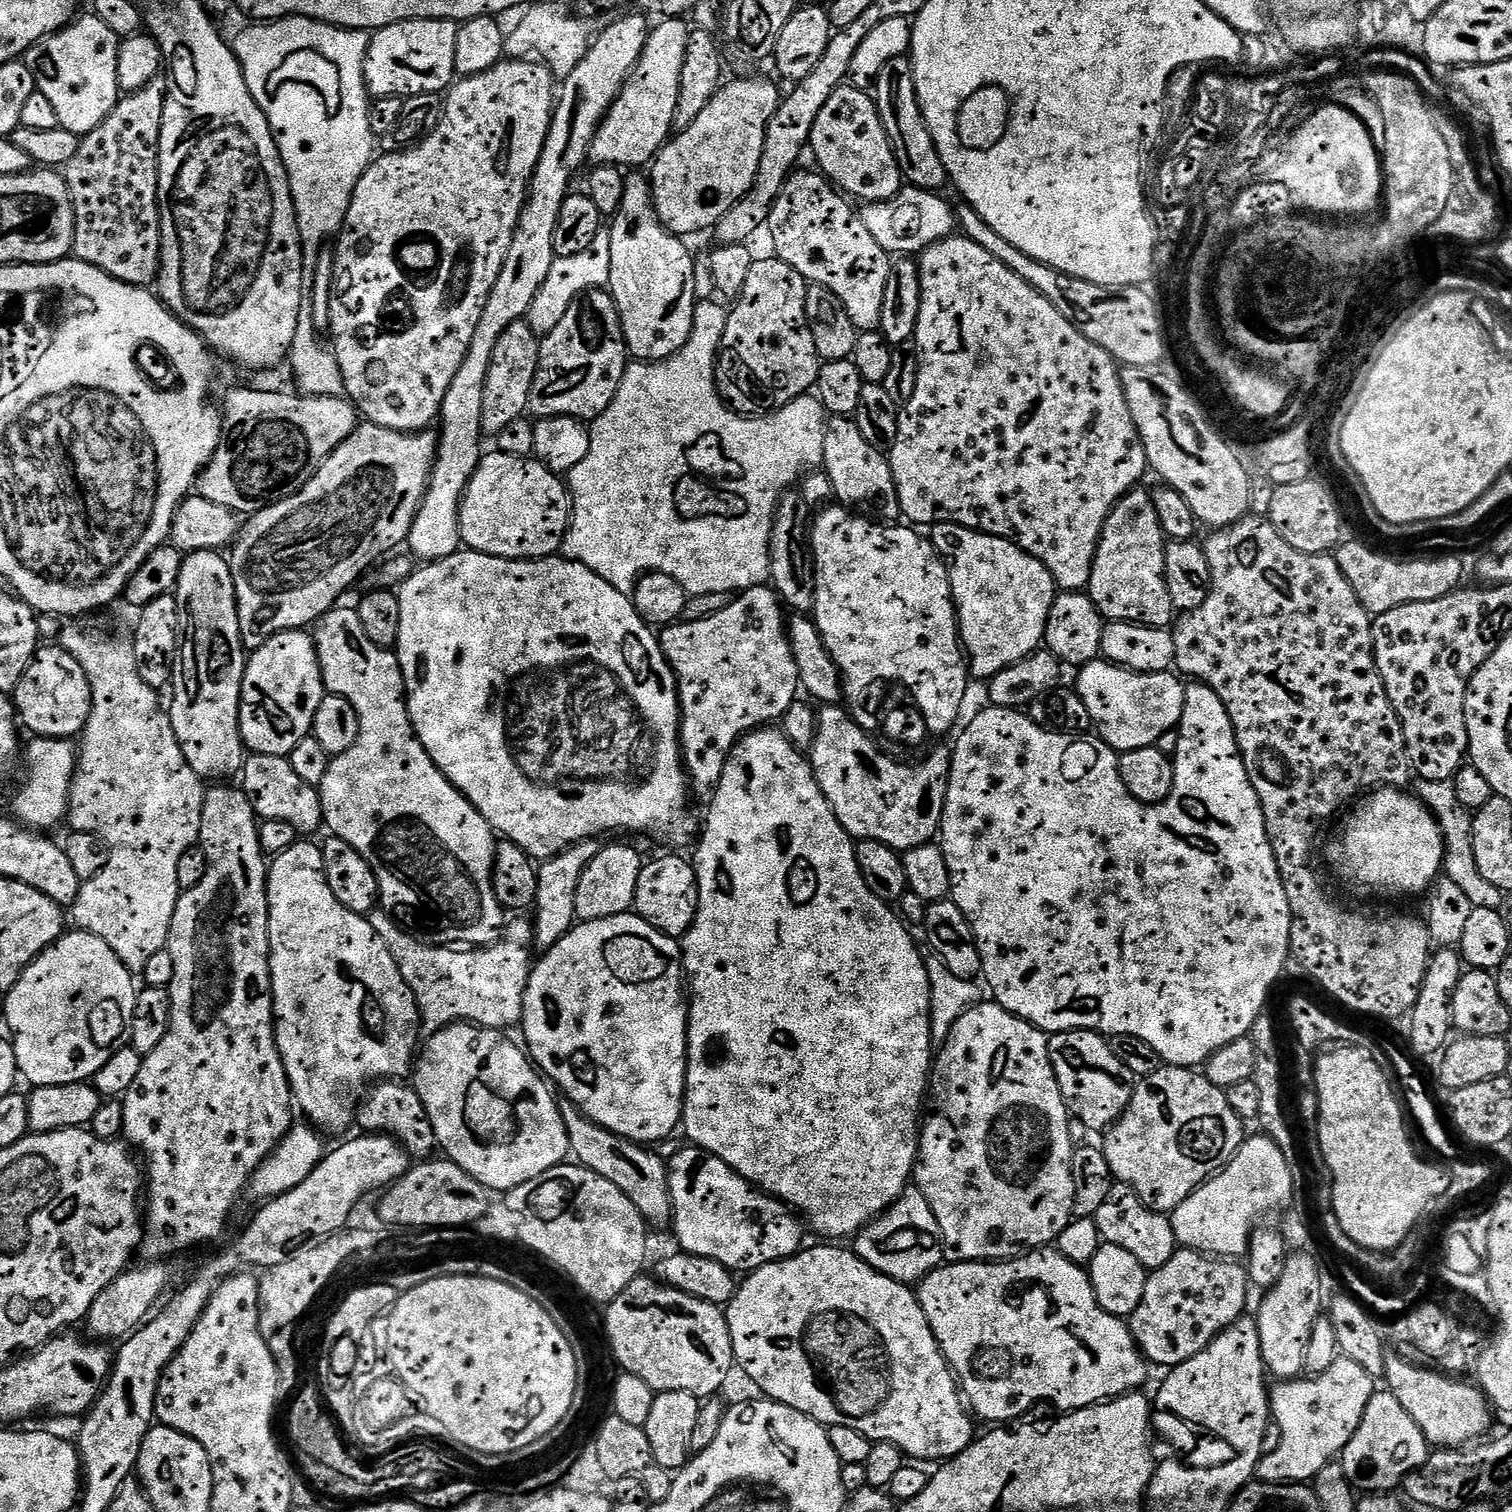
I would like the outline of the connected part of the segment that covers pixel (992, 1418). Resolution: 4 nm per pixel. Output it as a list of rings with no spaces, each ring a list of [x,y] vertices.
[[[1055,1247],[1039,1249],[1035,1252],[1025,1252],[1014,1260],[1001,1260],[999,1262],[977,1262],[974,1264],[953,1264],[945,1262],[935,1268],[927,1278],[918,1285],[918,1299],[926,1318],[930,1322],[930,1330],[934,1338],[940,1343],[944,1356],[948,1359],[948,1367],[956,1373],[963,1399],[967,1407],[977,1417],[989,1420],[989,1425],[1004,1426],[1009,1422],[1019,1421],[1039,1400],[1060,1408],[1056,1410],[1075,1410],[1088,1408],[1091,1404],[1102,1404],[1106,1400],[1117,1396],[1126,1396],[1129,1392],[1143,1389],[1144,1379],[1148,1376],[1149,1361],[1145,1360],[1140,1349],[1136,1347],[1136,1339],[1132,1337],[1132,1329],[1119,1316],[1111,1316],[1096,1300],[1092,1289],[1092,1277],[1081,1265],[1070,1262]]]

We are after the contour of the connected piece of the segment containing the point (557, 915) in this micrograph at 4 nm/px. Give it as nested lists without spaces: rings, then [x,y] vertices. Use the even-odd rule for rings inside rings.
[[[599,839],[584,840],[580,844],[571,844],[565,852],[560,852],[539,865],[538,894],[534,905],[534,944],[537,949],[554,947],[577,923],[574,898],[578,894],[578,882],[582,878],[582,870],[590,866],[594,854],[598,854],[601,847]]]

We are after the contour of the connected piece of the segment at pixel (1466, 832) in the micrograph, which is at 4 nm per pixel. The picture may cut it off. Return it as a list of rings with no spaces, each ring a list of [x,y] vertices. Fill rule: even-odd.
[[[1417,781],[1414,792],[1417,799],[1422,800],[1439,822],[1444,840],[1444,867],[1443,873],[1452,882],[1456,883],[1467,895],[1470,904],[1478,909],[1498,910],[1506,900],[1503,892],[1487,882],[1482,874],[1478,874],[1478,864],[1474,857],[1473,846],[1473,813],[1464,807],[1458,800],[1456,785],[1453,781]]]

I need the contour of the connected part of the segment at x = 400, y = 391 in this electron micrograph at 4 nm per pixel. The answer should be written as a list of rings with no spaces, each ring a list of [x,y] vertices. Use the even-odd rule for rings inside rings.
[[[505,58],[500,63],[495,64],[490,70],[486,70],[482,74],[474,74],[473,76],[466,76],[457,79],[453,83],[450,91],[447,93],[444,100],[444,114],[440,119],[440,124],[434,130],[434,134],[430,134],[414,148],[406,148],[397,150],[387,154],[380,154],[373,159],[372,163],[368,165],[368,169],[362,174],[362,178],[358,182],[358,186],[354,186],[354,194],[350,198],[350,210],[346,214],[343,226],[340,227],[338,239],[335,241],[336,248],[334,247],[334,259],[336,261],[336,278],[334,281],[334,288],[332,294],[332,301],[330,302],[330,318],[332,319],[330,325],[330,333],[332,332],[332,340],[330,339],[330,347],[335,352],[338,358],[338,366],[342,370],[342,378],[344,379],[344,390],[347,399],[351,400],[356,406],[356,411],[367,423],[377,424],[383,428],[389,428],[395,432],[422,432],[429,427],[428,424],[437,419],[440,414],[440,407],[446,398],[446,390],[450,390],[450,382],[454,382],[454,374],[458,374],[458,368],[462,366],[462,362],[466,358],[466,354],[470,350],[470,338],[474,338],[474,330],[478,330],[478,322],[482,318],[482,310],[486,310],[486,302],[490,298],[490,292],[494,290],[494,284],[498,282],[498,274],[502,274],[502,262],[506,262],[506,254],[510,254],[510,242],[514,242],[514,232],[518,226],[518,218],[524,209],[524,199],[528,197],[528,184],[532,181],[534,170],[538,166],[538,158],[544,149],[544,143],[548,137],[548,131],[552,125],[552,114],[554,111],[554,88],[552,92],[552,84],[554,84],[554,77],[549,65],[543,62],[537,62],[535,59],[511,59]],[[468,259],[468,285],[464,288],[464,297],[461,300],[456,300],[453,304],[448,304],[448,287],[452,284],[452,275],[456,272],[456,267],[459,266],[460,260]]]

